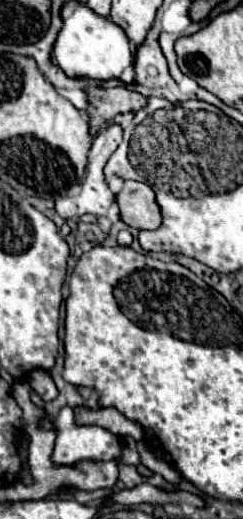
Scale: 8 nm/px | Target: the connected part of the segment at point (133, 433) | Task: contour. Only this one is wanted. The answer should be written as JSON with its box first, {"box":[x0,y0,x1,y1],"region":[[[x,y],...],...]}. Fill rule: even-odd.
{"box":[74,407,145,441],"region":[[[75,407],[74,414],[81,425],[99,425],[99,427],[109,429],[115,435],[121,435],[121,437],[133,437],[135,441],[139,441],[145,435],[143,427],[137,421],[127,419],[115,407],[103,407],[103,409]]]}

